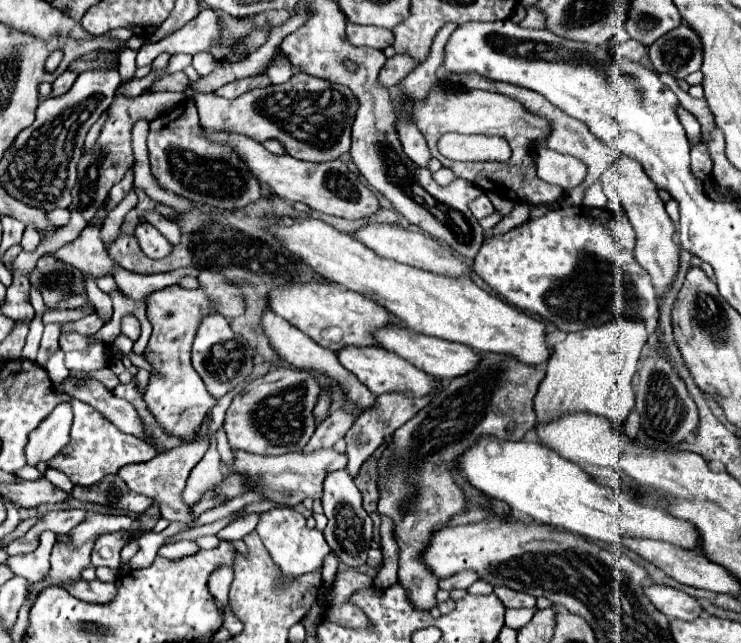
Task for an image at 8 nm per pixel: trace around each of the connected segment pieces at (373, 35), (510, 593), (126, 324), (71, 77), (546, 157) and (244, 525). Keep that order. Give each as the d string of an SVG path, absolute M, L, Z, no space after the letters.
M346 24L348 42L354 46L370 46L370 48L386 48L392 44L392 32L380 30L376 26L358 26L358 24Z
M496 586L494 588L494 594L498 596L498 600L505 604L508 604L514 608L532 608L536 606L536 598L530 596L530 594L524 594L524 592L516 592L516 590L510 590L506 586Z
M134 316L122 318L122 334L128 336L130 340L138 340L138 336L140 336L140 322L138 322L138 318L134 318Z
M66 70L64 74L60 74L60 76L56 78L56 82L52 84L52 86L54 86L54 94L56 94L56 96L58 96L58 94L66 94L66 92L72 88L72 84L76 82L76 78L78 78L78 74L72 72L72 70Z
M540 148L540 152L536 154L536 164L538 176L542 180L562 186L564 190L574 190L586 178L586 168L584 164L580 164L580 160L572 156L560 156L550 148Z
M248 514L248 516L236 518L232 524L228 524L226 528L222 528L218 532L218 538L224 538L224 540L242 540L248 532L252 532L256 528L258 516L260 514Z

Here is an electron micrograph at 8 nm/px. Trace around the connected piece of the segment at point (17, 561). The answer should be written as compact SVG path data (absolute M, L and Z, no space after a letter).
M44 532L40 536L40 546L30 552L30 554L18 554L18 556L8 556L6 566L14 572L14 576L26 578L28 584L36 584L46 580L50 572L50 550L56 542L54 532Z

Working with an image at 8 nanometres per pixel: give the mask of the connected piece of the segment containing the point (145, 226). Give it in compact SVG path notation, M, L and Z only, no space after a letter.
M140 222L136 226L136 232L134 234L136 234L136 240L138 240L140 250L148 258L158 260L158 258L164 258L164 256L168 256L172 252L170 242L152 224L148 224L148 222Z

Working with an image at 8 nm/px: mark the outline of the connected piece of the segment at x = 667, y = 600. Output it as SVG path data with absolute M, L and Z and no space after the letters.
M650 584L644 588L644 592L646 592L646 596L650 596L654 606L670 618L688 622L688 620L696 620L704 612L704 608L700 606L700 602L696 598L692 598L686 592L676 590L676 588Z

